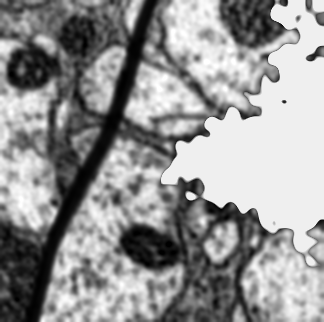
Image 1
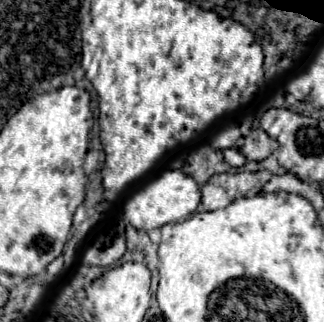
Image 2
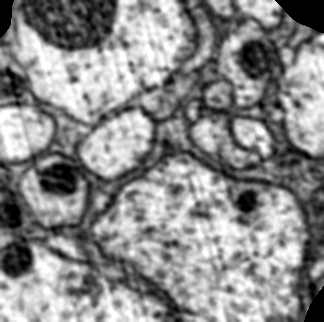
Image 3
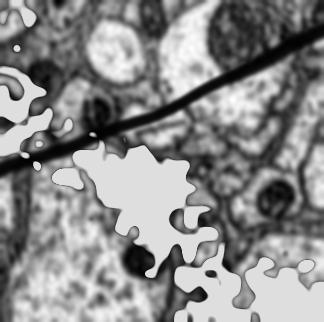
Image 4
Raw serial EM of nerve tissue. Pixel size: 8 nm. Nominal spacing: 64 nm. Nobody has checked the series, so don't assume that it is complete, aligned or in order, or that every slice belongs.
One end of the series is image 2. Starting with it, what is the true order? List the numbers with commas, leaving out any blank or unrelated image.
2, 3, 4, 1

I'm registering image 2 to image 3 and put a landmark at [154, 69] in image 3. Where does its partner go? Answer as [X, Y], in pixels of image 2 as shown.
[246, 215]

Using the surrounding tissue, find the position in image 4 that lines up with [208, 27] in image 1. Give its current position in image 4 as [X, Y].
[198, 62]

